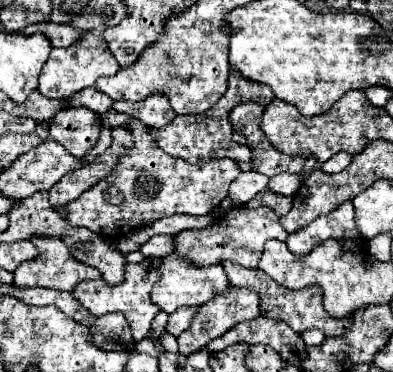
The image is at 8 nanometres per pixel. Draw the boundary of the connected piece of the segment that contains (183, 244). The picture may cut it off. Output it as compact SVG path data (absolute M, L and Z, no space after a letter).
M260 206L260 208L236 208L222 216L222 222L216 220L212 226L204 230L182 230L174 238L174 252L194 264L196 268L208 268L212 264L222 264L222 262L236 262L246 268L256 268L258 260L262 256L264 244L270 238L276 240L286 240L288 232L282 228L280 218L272 212L272 208Z

